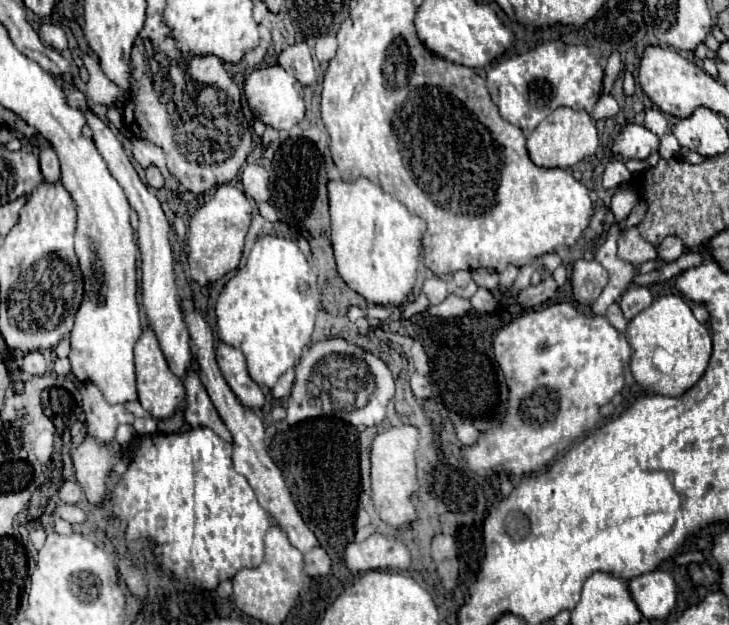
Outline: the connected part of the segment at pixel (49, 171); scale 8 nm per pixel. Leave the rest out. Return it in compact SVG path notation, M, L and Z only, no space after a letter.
M44 148L40 152L40 168L46 182L58 182L60 180L60 162L54 152L54 148Z

